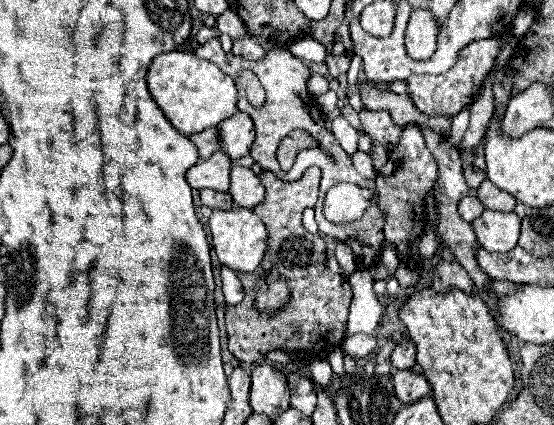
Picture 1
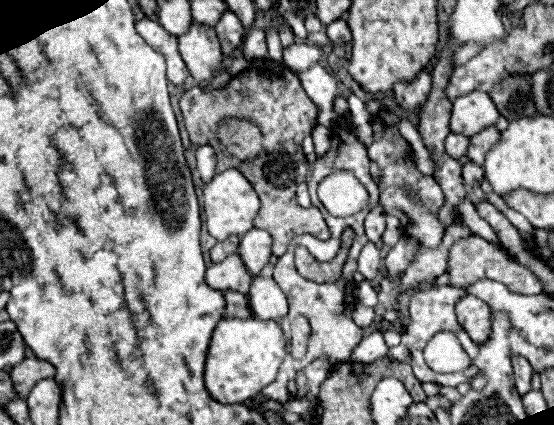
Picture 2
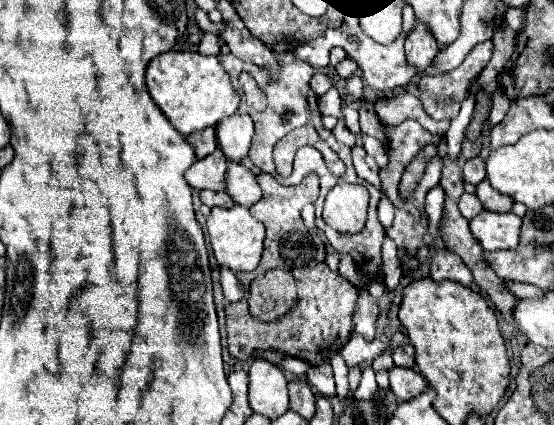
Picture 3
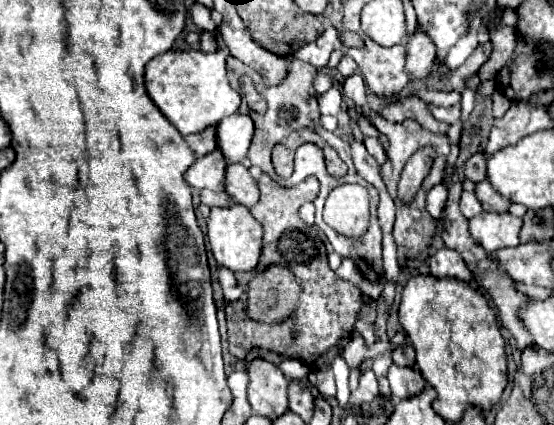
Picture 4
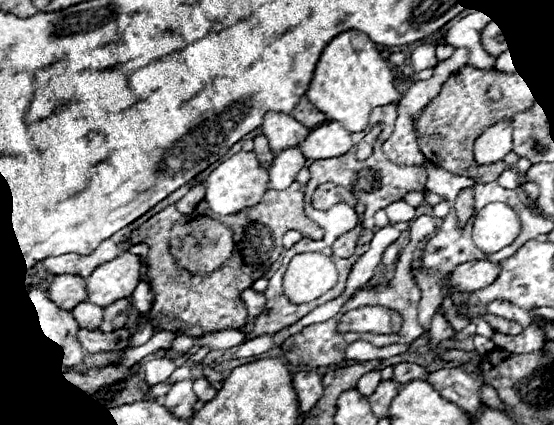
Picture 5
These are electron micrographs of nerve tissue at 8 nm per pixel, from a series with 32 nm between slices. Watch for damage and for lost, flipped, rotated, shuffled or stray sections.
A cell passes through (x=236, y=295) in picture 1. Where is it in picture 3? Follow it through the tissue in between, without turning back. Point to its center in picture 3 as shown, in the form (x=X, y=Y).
(x=234, y=291)

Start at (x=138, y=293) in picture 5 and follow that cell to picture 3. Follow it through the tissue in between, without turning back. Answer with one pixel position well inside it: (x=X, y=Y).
(x=299, y=368)

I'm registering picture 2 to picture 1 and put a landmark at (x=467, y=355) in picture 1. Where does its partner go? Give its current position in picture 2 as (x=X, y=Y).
(x=398, y=9)

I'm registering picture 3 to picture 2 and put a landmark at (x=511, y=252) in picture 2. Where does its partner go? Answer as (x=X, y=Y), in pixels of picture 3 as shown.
(x=480, y=87)

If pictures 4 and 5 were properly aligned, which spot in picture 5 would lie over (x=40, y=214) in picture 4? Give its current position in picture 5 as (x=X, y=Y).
(x=172, y=0)

